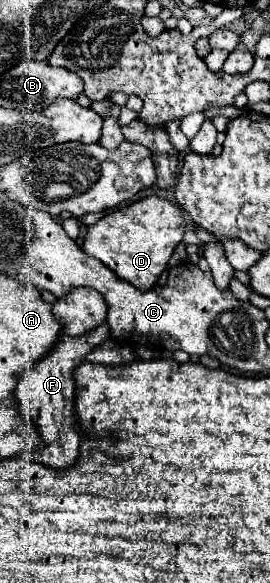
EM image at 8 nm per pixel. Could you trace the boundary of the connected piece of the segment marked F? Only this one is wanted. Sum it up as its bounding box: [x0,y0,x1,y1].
[16,322,110,470]

